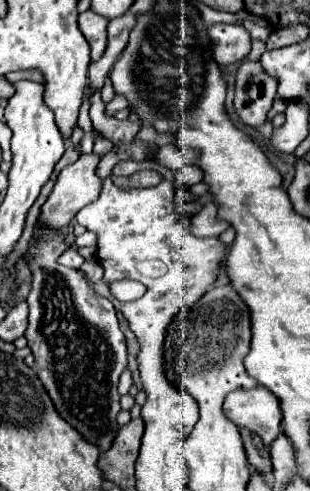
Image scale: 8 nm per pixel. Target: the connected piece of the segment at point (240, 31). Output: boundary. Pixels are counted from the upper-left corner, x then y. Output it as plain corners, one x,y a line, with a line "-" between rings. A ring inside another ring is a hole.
213,24
207,28
207,34
219,66
239,62
251,50
251,36
241,24

